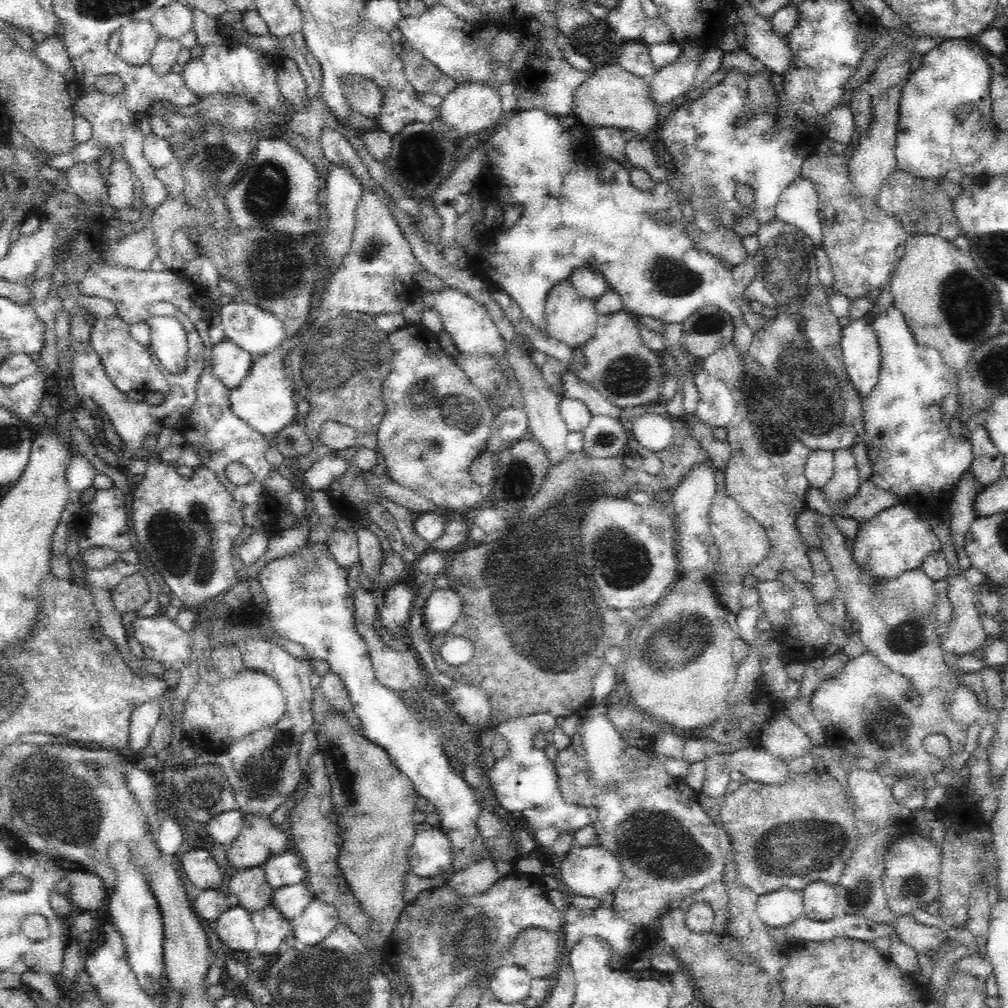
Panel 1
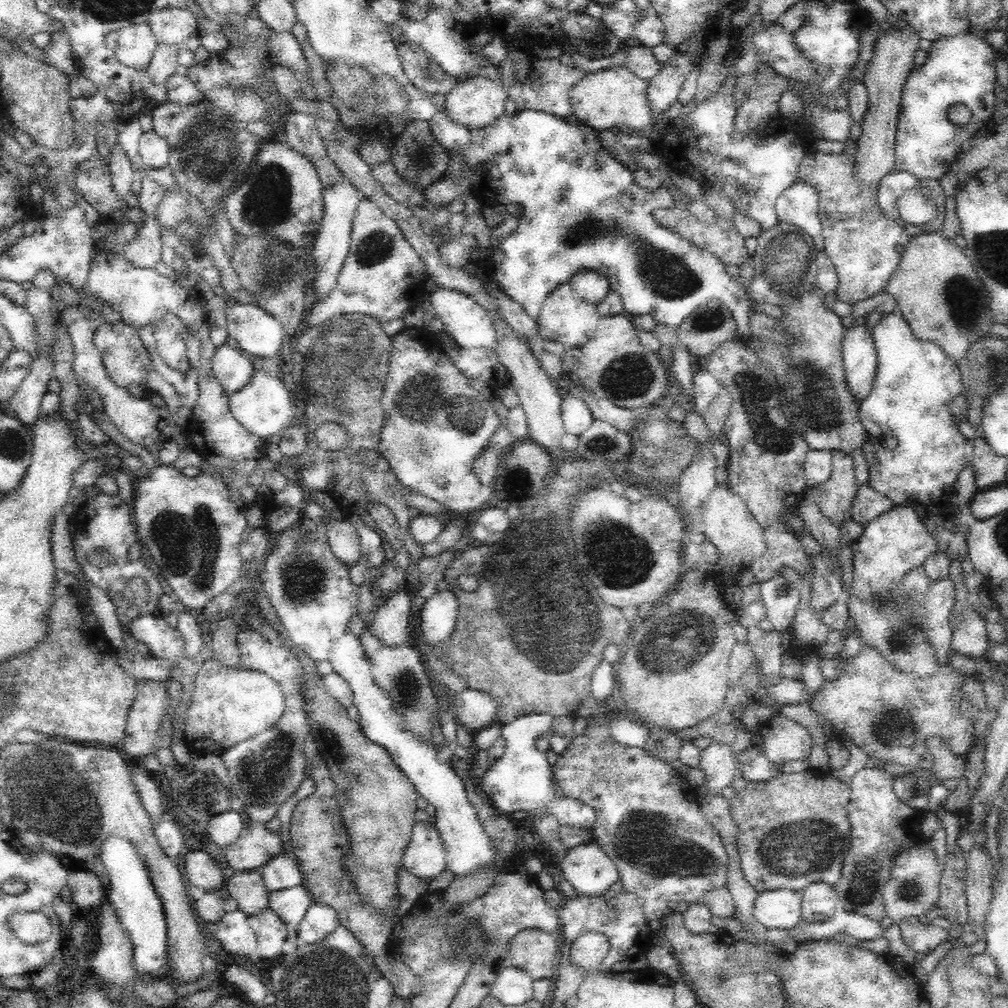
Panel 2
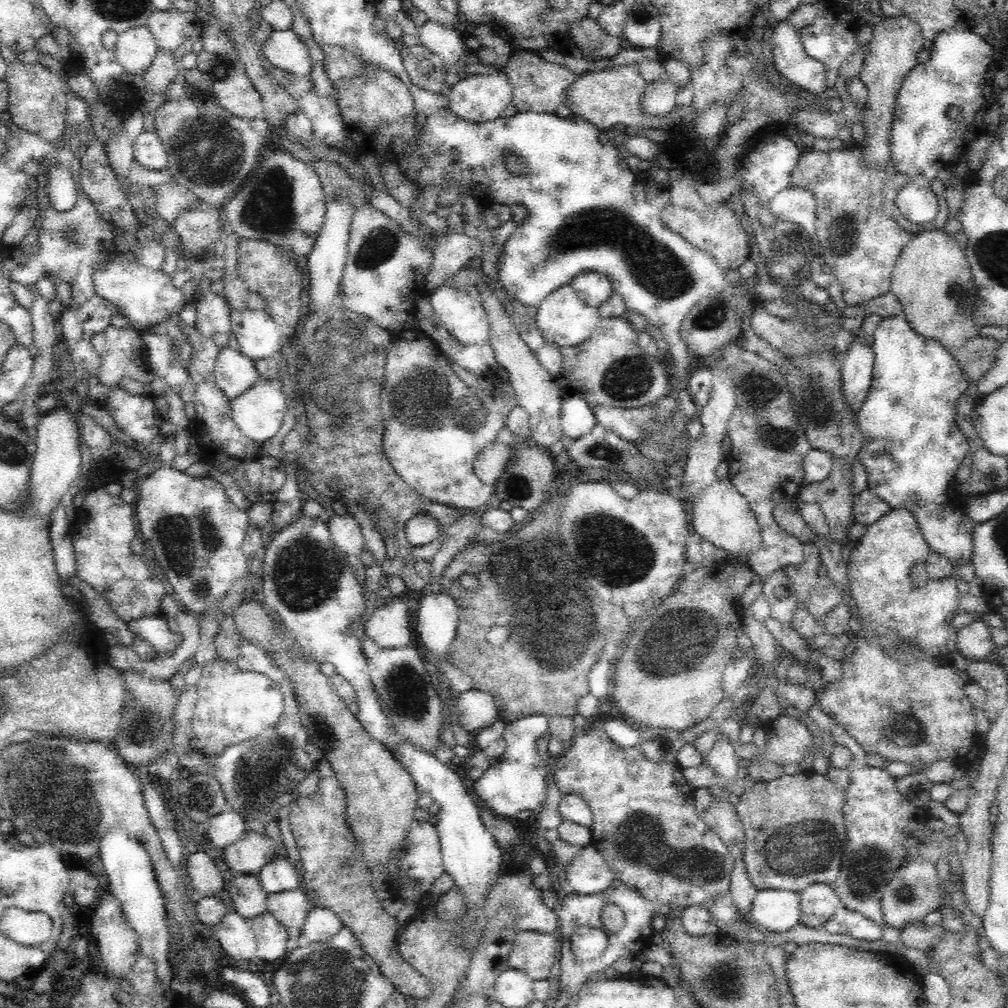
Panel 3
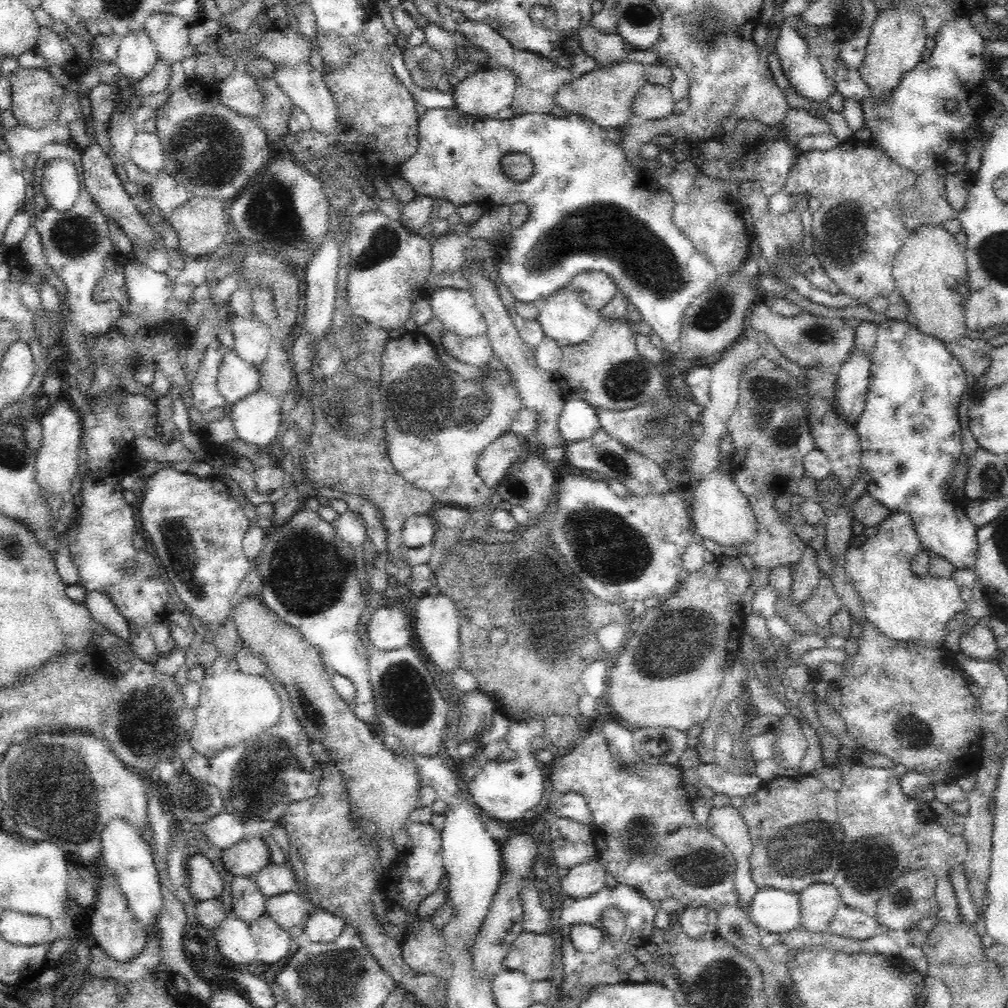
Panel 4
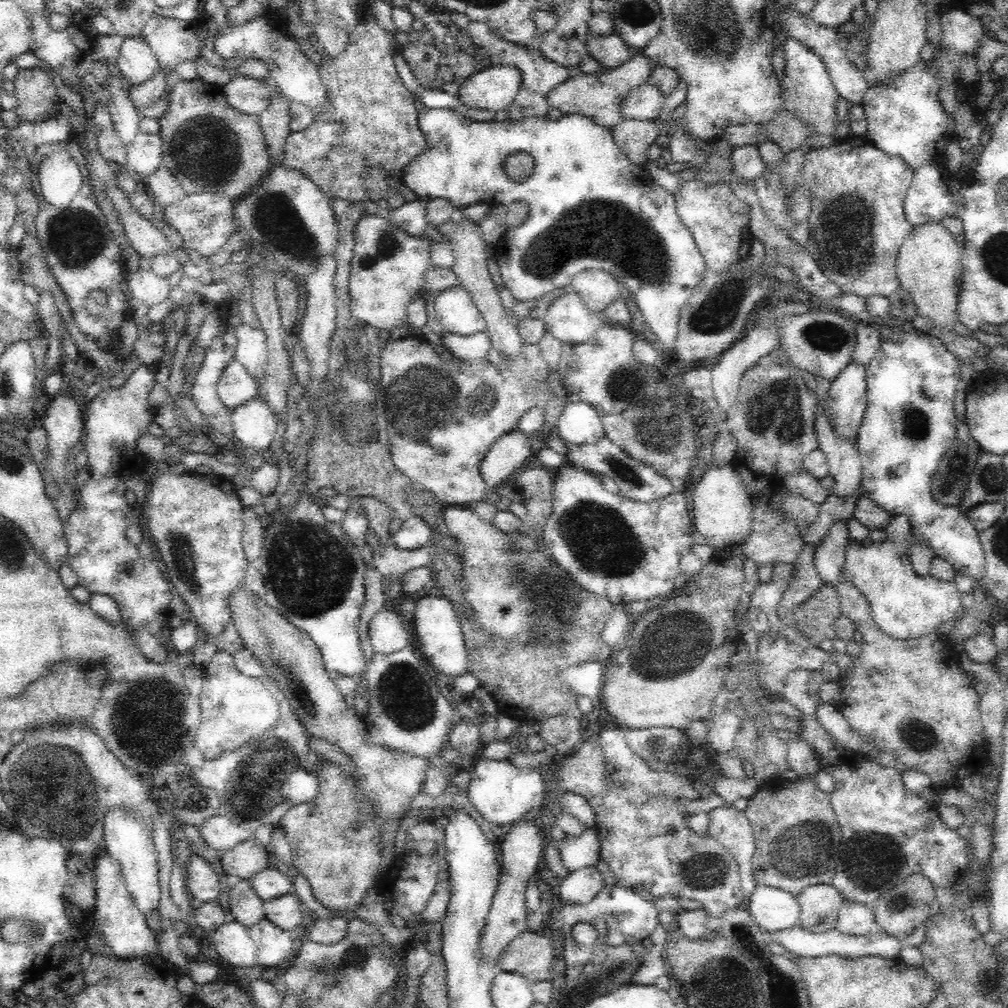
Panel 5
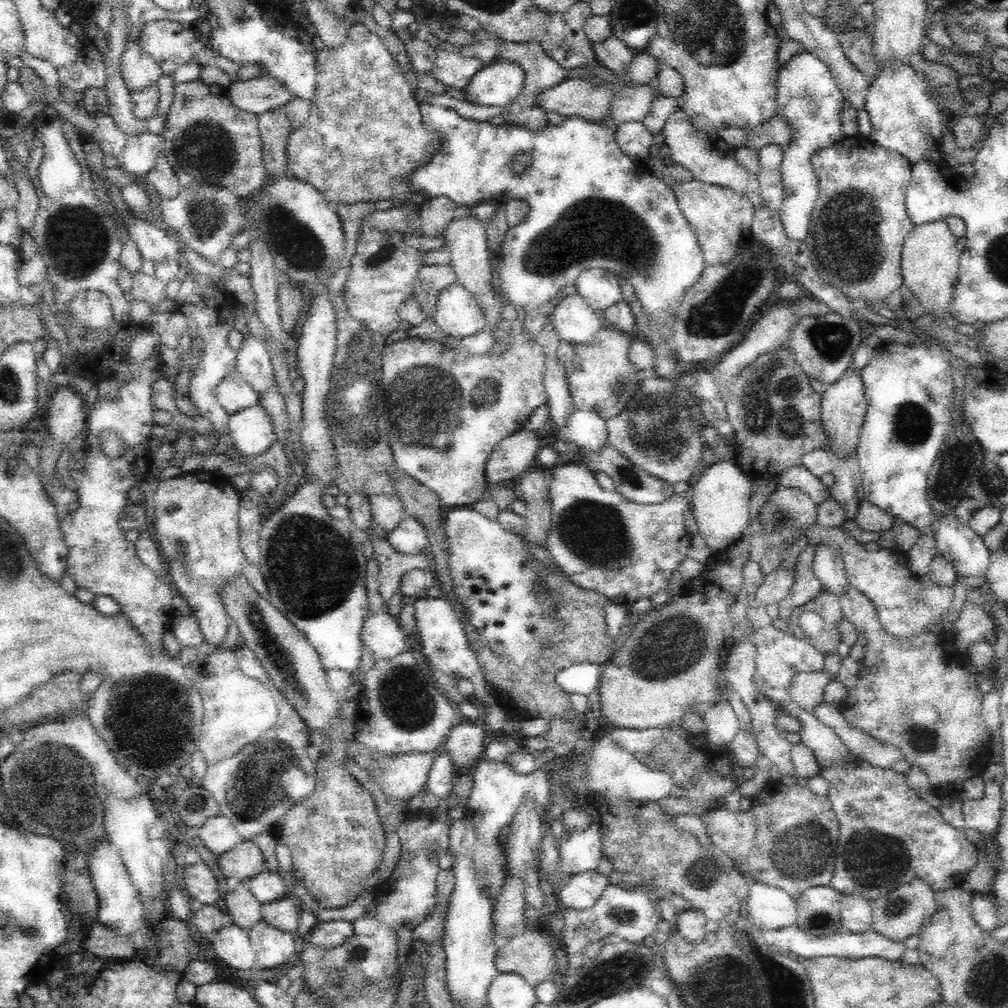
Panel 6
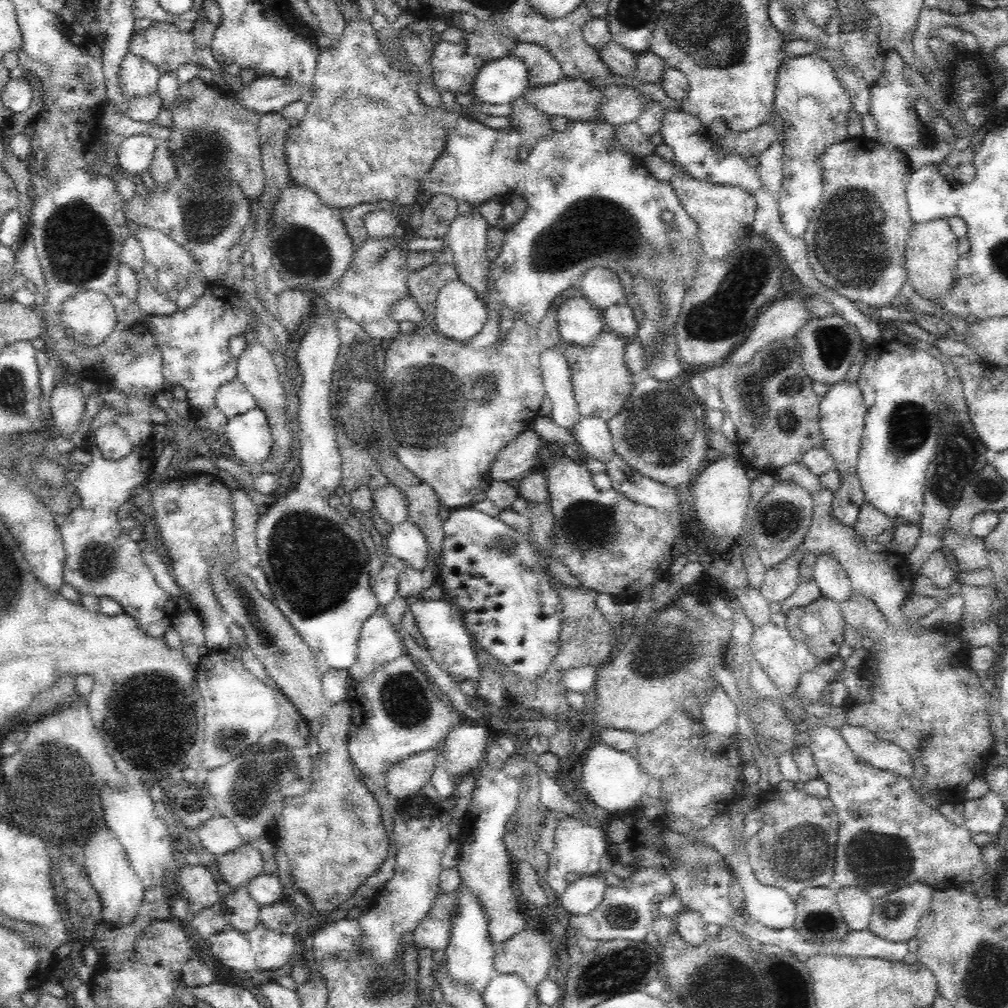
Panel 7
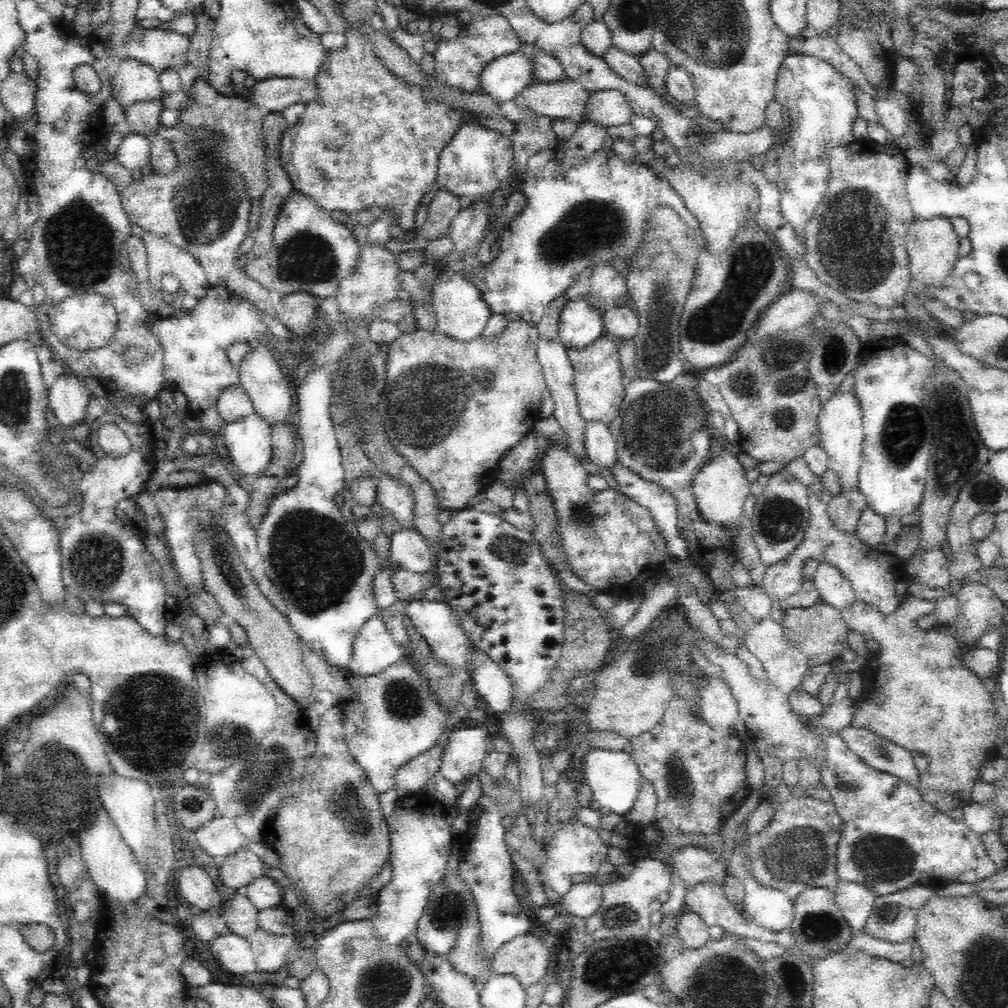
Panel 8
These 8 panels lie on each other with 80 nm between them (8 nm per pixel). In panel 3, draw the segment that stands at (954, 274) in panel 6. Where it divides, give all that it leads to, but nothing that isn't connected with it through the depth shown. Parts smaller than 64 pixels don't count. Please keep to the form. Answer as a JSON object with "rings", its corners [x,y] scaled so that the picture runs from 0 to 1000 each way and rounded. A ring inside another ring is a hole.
{"rings":[[[912,225],[911,228],[903,231],[902,240],[893,250],[887,264],[882,289],[893,299],[895,310],[905,327],[913,333],[931,337],[940,349],[952,345],[958,337],[970,333],[975,324],[966,316],[966,306],[970,302],[970,283],[962,270],[957,248],[952,246],[950,240],[942,236],[942,233],[935,226],[923,228],[920,225]]]}

